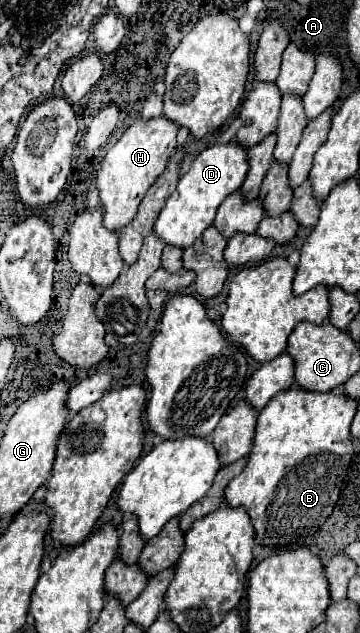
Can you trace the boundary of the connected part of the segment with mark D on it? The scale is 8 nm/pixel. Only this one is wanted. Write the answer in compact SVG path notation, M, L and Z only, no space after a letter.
M229 142L229 144L215 144L203 150L193 162L187 174L181 176L175 192L167 198L157 222L155 222L155 232L157 236L173 246L187 248L191 246L207 226L213 224L215 212L219 204L237 188L241 188L245 176L247 176L247 146L239 146L239 142Z

